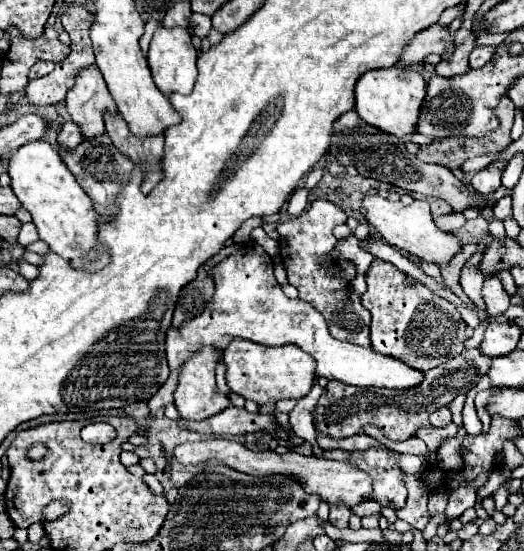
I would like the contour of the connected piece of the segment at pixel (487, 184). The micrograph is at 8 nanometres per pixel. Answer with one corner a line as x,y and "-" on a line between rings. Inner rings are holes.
497,160
497,162
491,162
487,168
479,170
471,178
471,186
475,188
475,192
493,194
501,186
501,170
503,170
501,166
507,166
507,162
505,160

